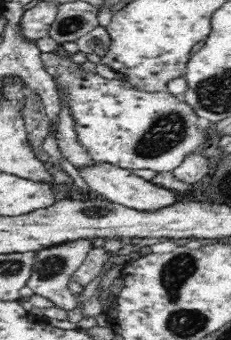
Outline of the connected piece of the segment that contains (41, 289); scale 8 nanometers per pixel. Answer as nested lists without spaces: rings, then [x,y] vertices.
[[[77,239],[67,243],[51,246],[39,251],[36,251],[32,272],[27,287],[30,287],[35,294],[46,297],[53,305],[69,311],[77,307],[77,298],[75,294],[69,290],[69,280],[74,271],[79,269],[83,263],[87,253],[93,249],[93,239]]]

